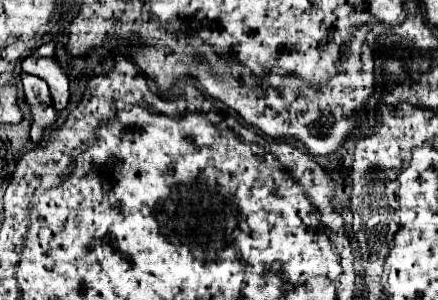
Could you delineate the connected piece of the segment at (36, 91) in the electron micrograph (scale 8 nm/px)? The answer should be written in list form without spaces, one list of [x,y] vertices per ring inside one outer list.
[[[26,72],[20,74],[20,80],[24,86],[24,102],[30,106],[30,112],[32,112],[30,138],[32,138],[32,142],[40,142],[42,130],[56,122],[58,112],[54,112],[50,90],[44,80],[30,76]]]

